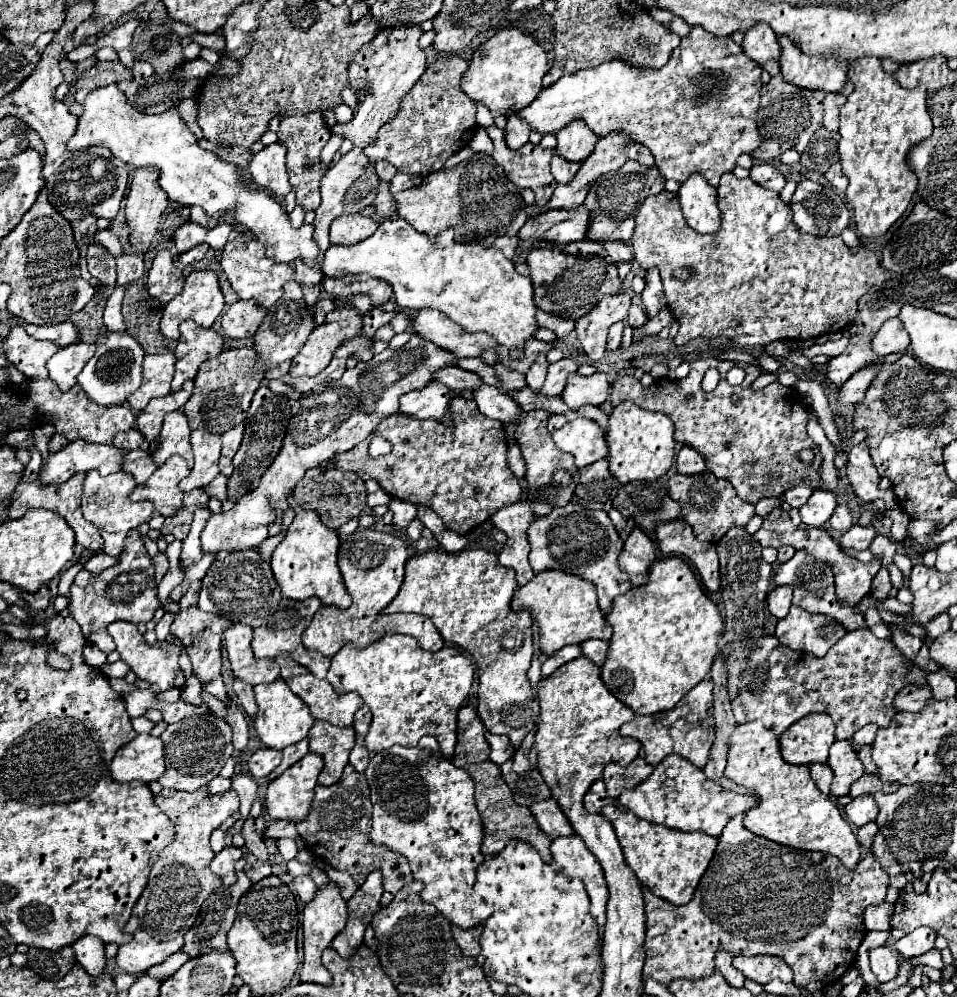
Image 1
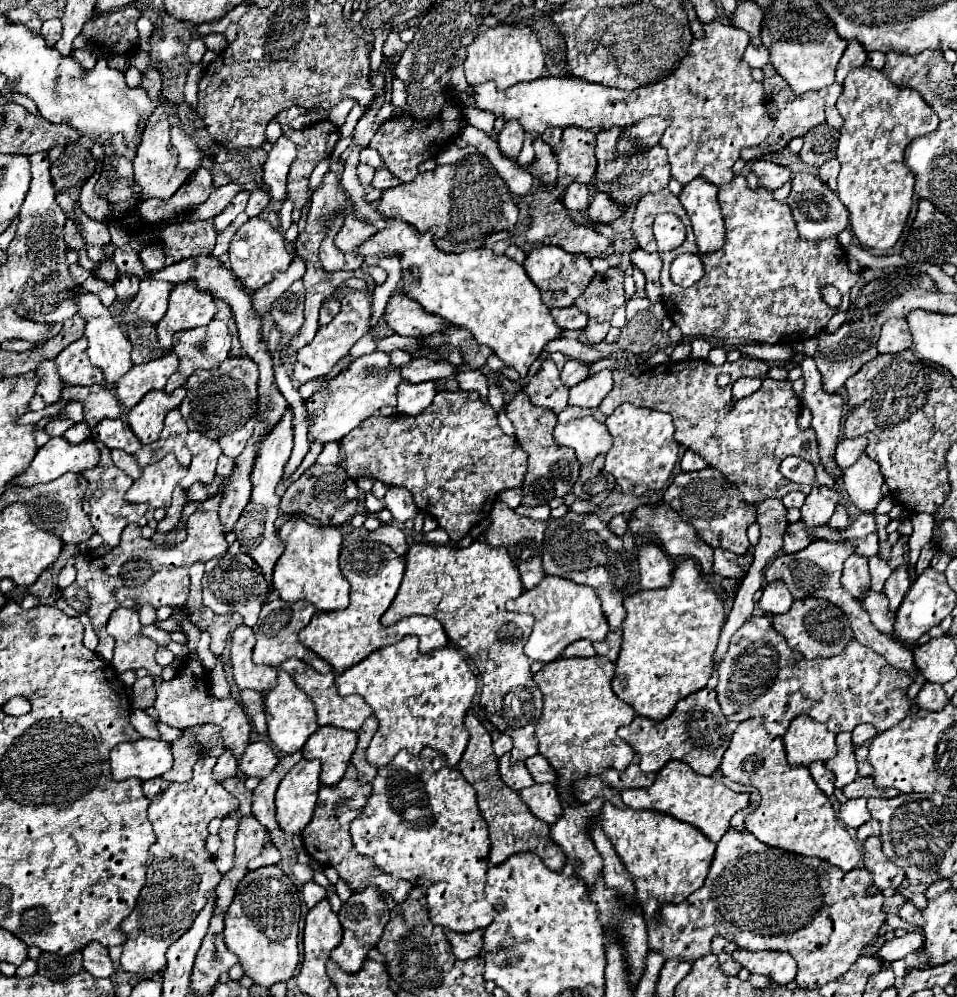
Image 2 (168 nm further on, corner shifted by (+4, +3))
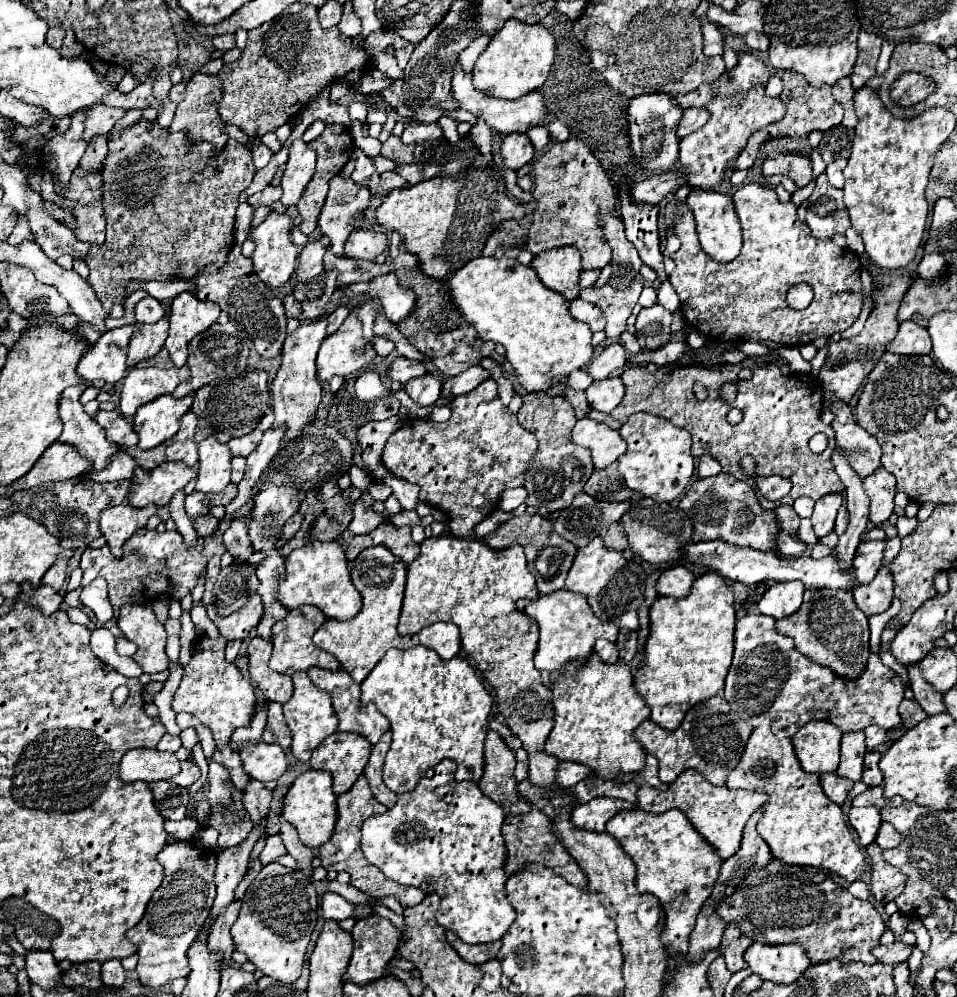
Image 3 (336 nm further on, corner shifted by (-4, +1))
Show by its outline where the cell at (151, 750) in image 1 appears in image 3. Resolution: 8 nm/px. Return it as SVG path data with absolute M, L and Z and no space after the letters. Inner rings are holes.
M128 750L120 760L122 782L170 780L180 772L180 760L172 752Z

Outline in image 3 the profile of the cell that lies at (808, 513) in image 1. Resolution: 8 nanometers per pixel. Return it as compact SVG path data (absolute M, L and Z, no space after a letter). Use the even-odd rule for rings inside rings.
M826 494L824 498L820 498L816 502L816 508L812 514L812 524L814 524L814 532L818 538L822 538L834 530L836 512L840 506L842 506L840 494Z

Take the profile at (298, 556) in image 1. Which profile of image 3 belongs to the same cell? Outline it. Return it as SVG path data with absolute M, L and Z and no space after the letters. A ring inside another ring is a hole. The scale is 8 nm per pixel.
M312 542L294 550L286 558L286 580L280 584L276 598L288 610L310 604L336 620L352 620L362 608L362 596L350 580L348 560L338 542Z

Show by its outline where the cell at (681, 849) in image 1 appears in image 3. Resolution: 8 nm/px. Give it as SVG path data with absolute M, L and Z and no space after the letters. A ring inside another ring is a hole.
M640 808L626 810L626 812L616 814L606 824L606 832L612 834L622 844L624 852L634 860L638 890L654 894L660 900L660 904L666 912L666 926L664 926L664 932L662 932L662 942L664 942L664 946L668 948L668 954L670 954L668 974L666 974L666 980L668 980L670 970L676 968L676 954L688 950L690 932L696 924L696 916L698 916L704 900L710 896L710 892L716 884L720 866L722 866L722 858L716 856L718 852L710 844L706 844L706 840L694 830L690 820L680 810L670 810L670 812L664 812L664 814L650 814L650 812L644 812Z

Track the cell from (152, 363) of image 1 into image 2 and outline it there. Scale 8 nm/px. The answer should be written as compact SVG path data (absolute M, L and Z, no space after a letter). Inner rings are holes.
M174 352L164 354L162 358L134 364L132 370L116 384L116 396L126 408L134 408L142 396L150 390L164 390L166 380L176 372L178 358Z

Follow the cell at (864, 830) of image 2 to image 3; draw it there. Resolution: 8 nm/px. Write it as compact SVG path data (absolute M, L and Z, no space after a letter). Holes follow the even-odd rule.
M882 822L880 830L878 830L878 836L876 836L876 844L882 846L882 848L896 848L902 840L902 834L896 832L896 828L888 822Z

